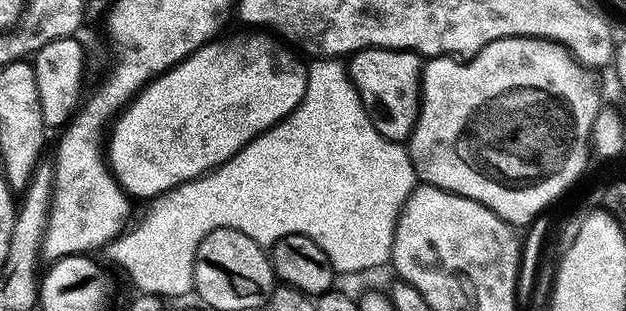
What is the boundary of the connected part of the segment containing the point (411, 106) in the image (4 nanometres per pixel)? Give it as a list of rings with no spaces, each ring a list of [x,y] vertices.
[[[370,48],[364,52],[357,52],[349,60],[349,75],[355,89],[359,91],[359,97],[363,105],[367,107],[367,113],[374,119],[377,130],[387,140],[394,144],[406,145],[410,141],[411,133],[419,123],[421,111],[421,97],[423,95],[423,69],[424,57],[415,52],[394,52],[388,48]]]

